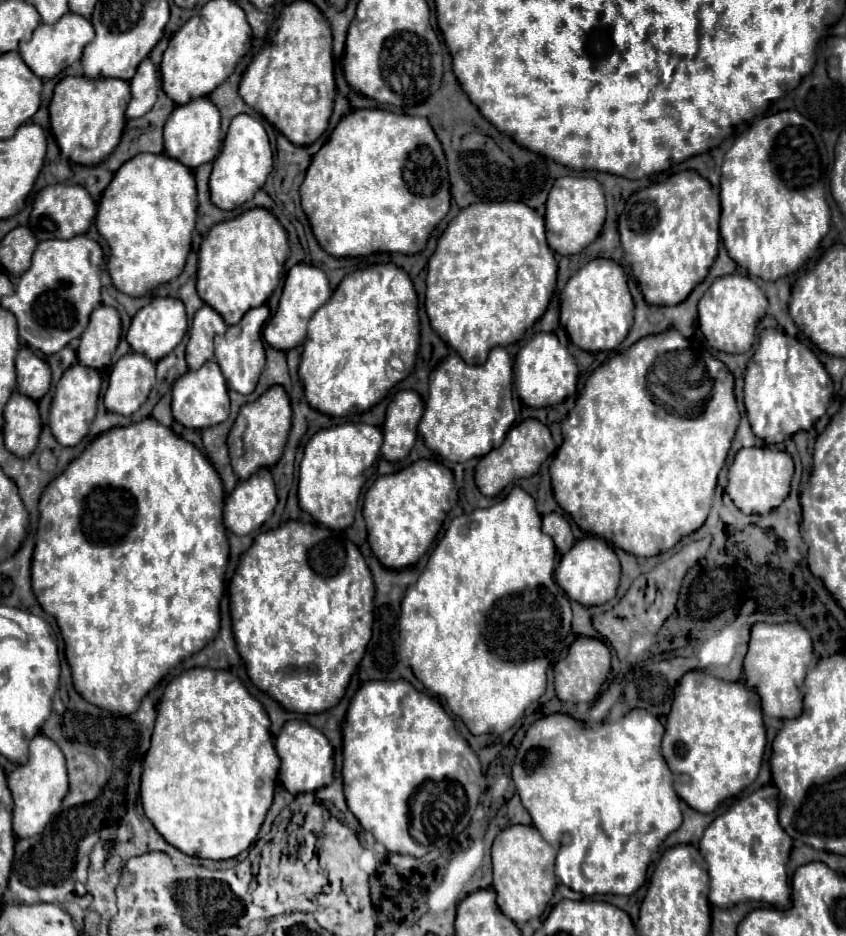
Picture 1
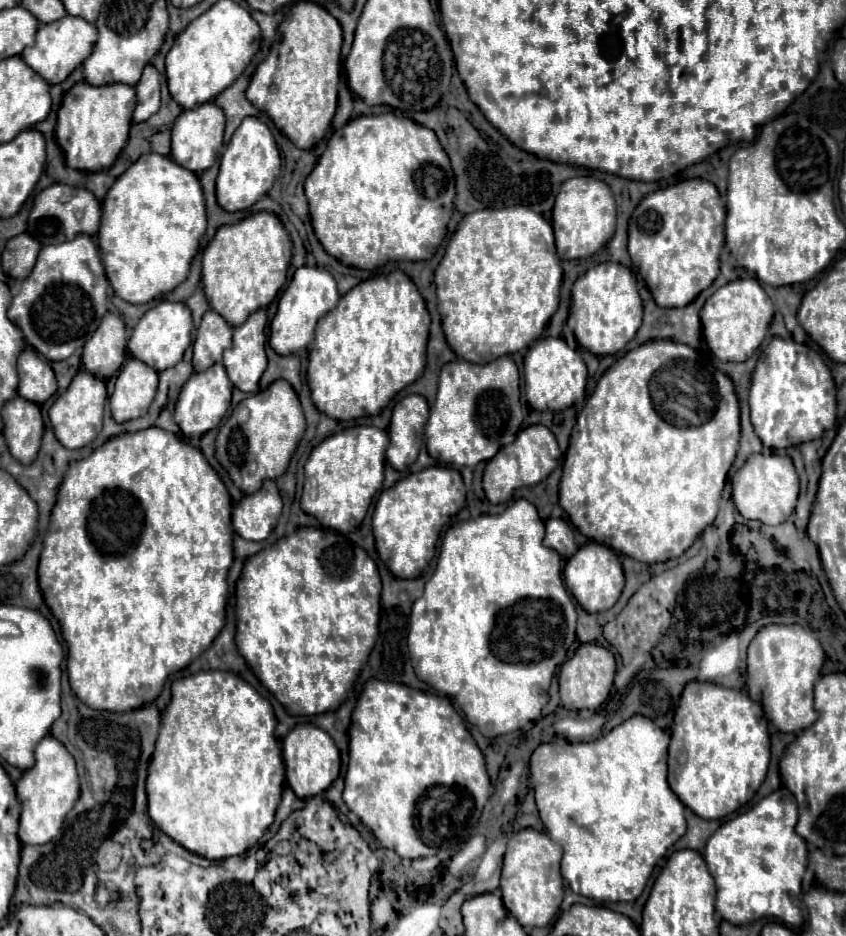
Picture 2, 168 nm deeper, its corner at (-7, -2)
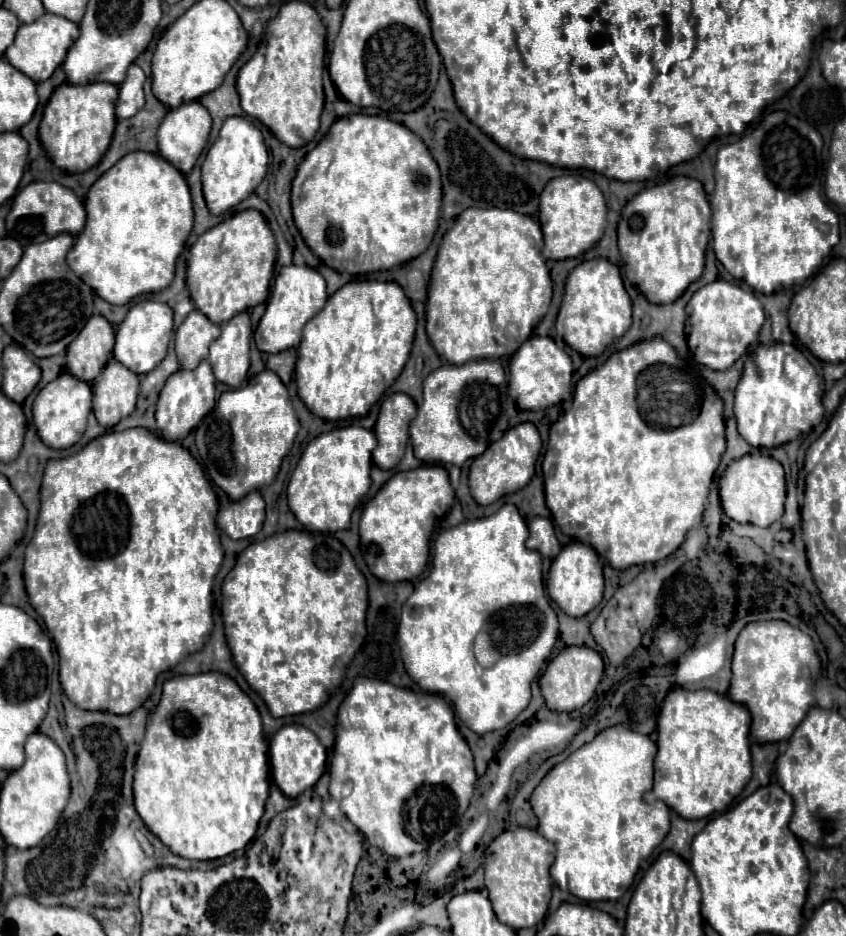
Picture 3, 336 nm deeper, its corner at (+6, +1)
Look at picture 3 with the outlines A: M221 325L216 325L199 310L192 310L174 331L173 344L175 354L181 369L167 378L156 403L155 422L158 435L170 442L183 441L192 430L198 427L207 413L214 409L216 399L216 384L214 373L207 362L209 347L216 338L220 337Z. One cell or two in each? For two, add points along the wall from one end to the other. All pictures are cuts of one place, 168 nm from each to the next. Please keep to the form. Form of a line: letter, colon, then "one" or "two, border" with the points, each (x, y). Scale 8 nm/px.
A: two, border (206, 359), (192, 369), (181, 369)

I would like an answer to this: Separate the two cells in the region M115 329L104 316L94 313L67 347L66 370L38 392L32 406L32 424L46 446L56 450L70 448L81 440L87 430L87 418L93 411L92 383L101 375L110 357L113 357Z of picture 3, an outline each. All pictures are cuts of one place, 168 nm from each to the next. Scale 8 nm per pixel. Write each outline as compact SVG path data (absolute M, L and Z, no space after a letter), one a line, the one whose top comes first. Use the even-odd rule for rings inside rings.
M94 313L68 345L65 367L74 379L92 384L113 357L115 329L101 314Z
M67 370L62 371L58 378L48 382L38 392L34 400L32 412L33 425L40 440L56 450L70 448L81 440L87 430L87 418L93 411L92 384L83 383L83 380L74 379Z

